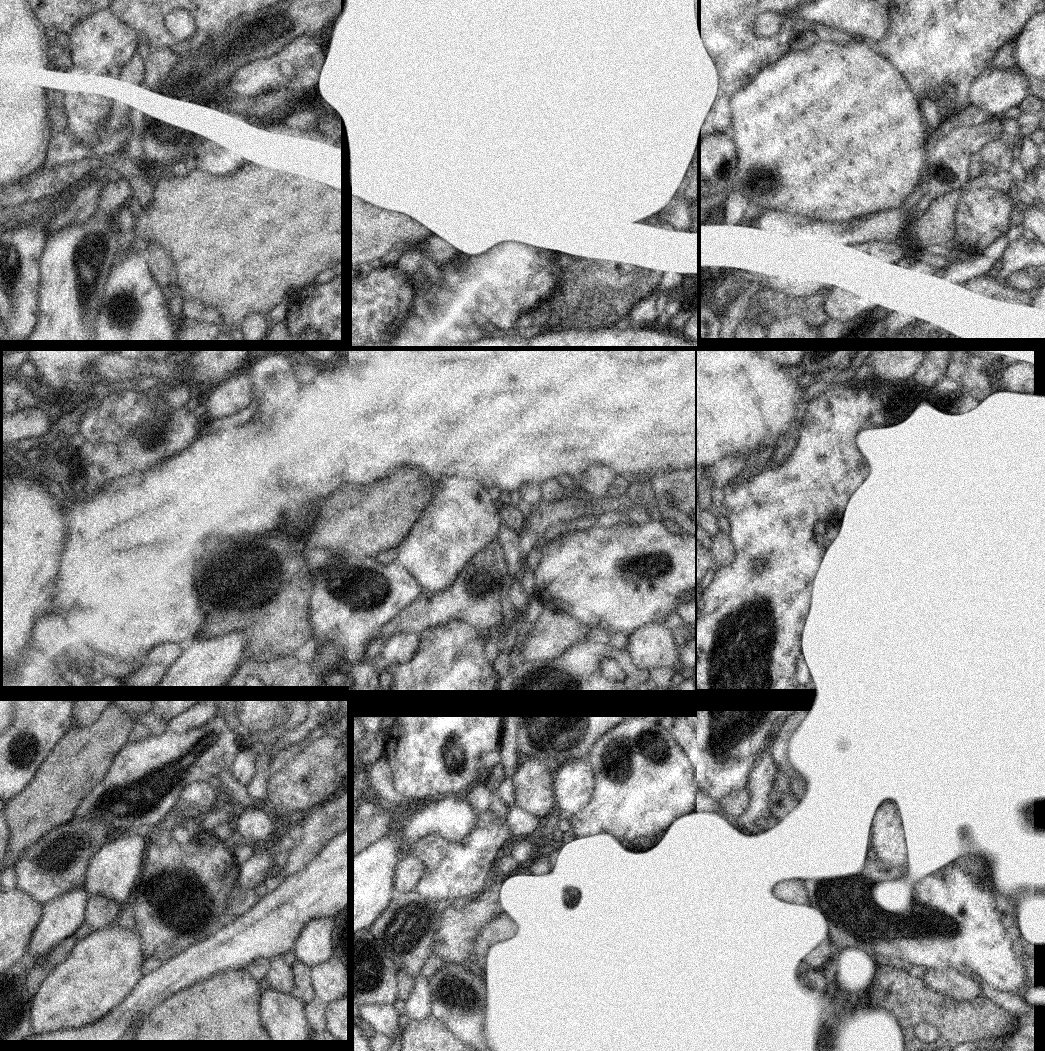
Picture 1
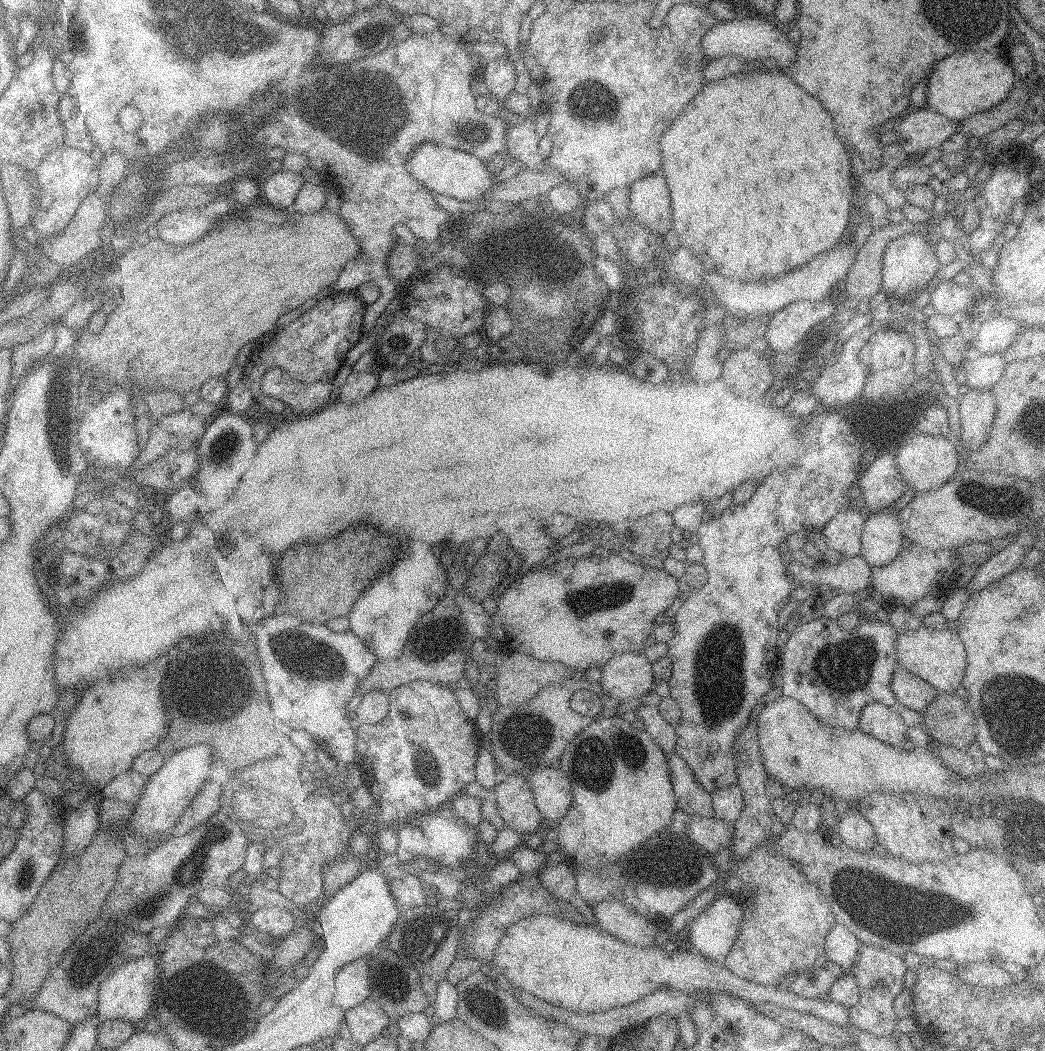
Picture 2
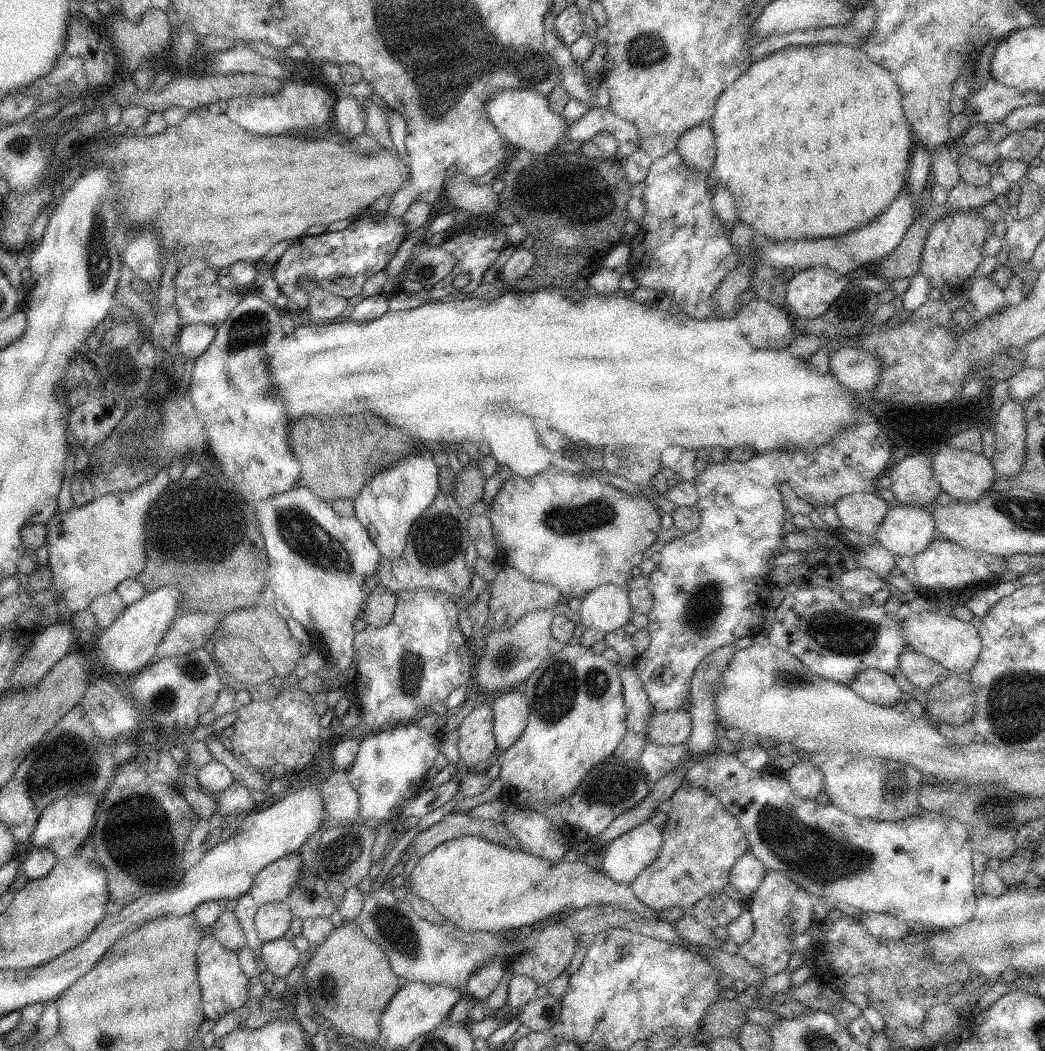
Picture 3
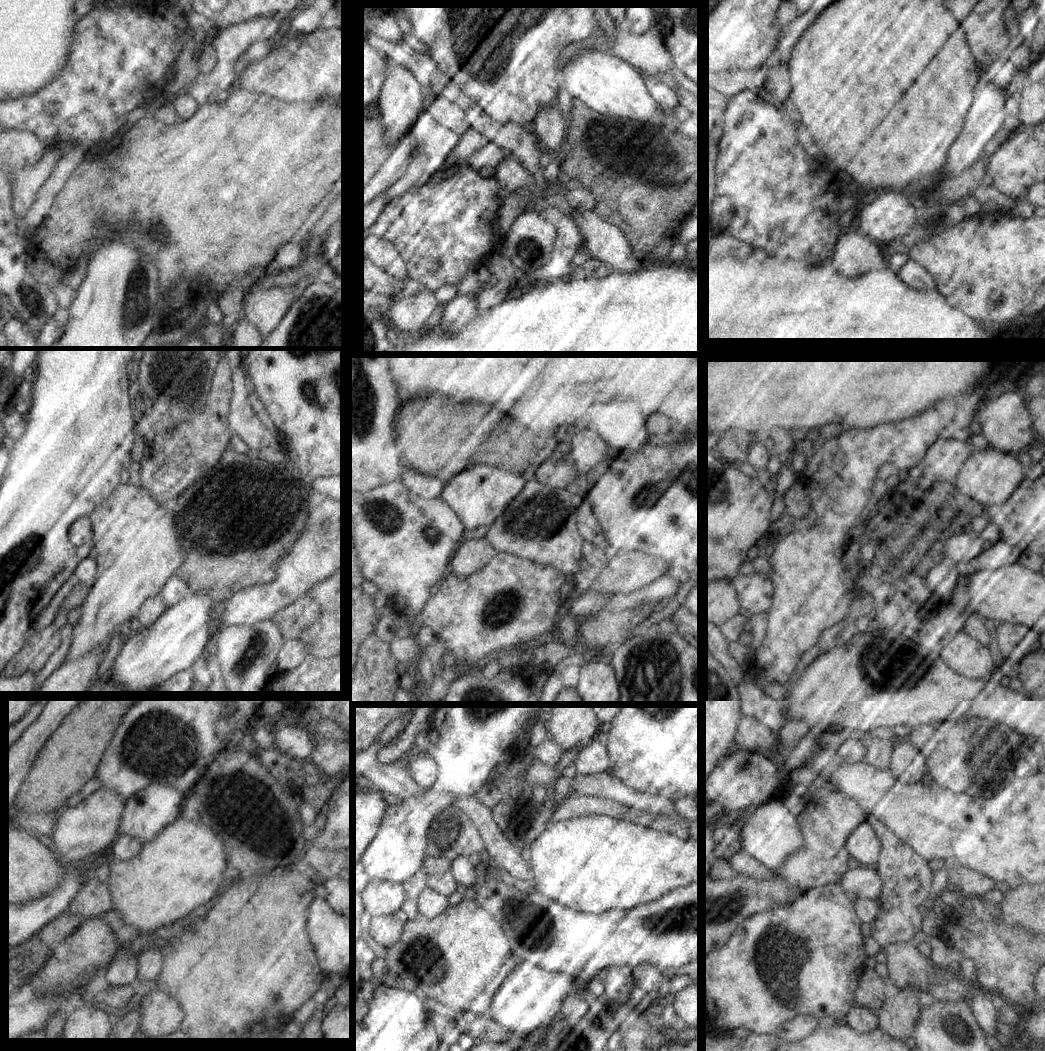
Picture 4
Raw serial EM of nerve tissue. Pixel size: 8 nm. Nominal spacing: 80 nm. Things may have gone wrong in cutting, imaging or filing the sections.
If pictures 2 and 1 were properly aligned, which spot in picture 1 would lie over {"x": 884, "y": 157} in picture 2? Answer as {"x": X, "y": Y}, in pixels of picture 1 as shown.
{"x": 963, "y": 116}

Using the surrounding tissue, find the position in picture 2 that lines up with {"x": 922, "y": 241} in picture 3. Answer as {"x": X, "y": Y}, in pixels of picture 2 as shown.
{"x": 878, "y": 258}

